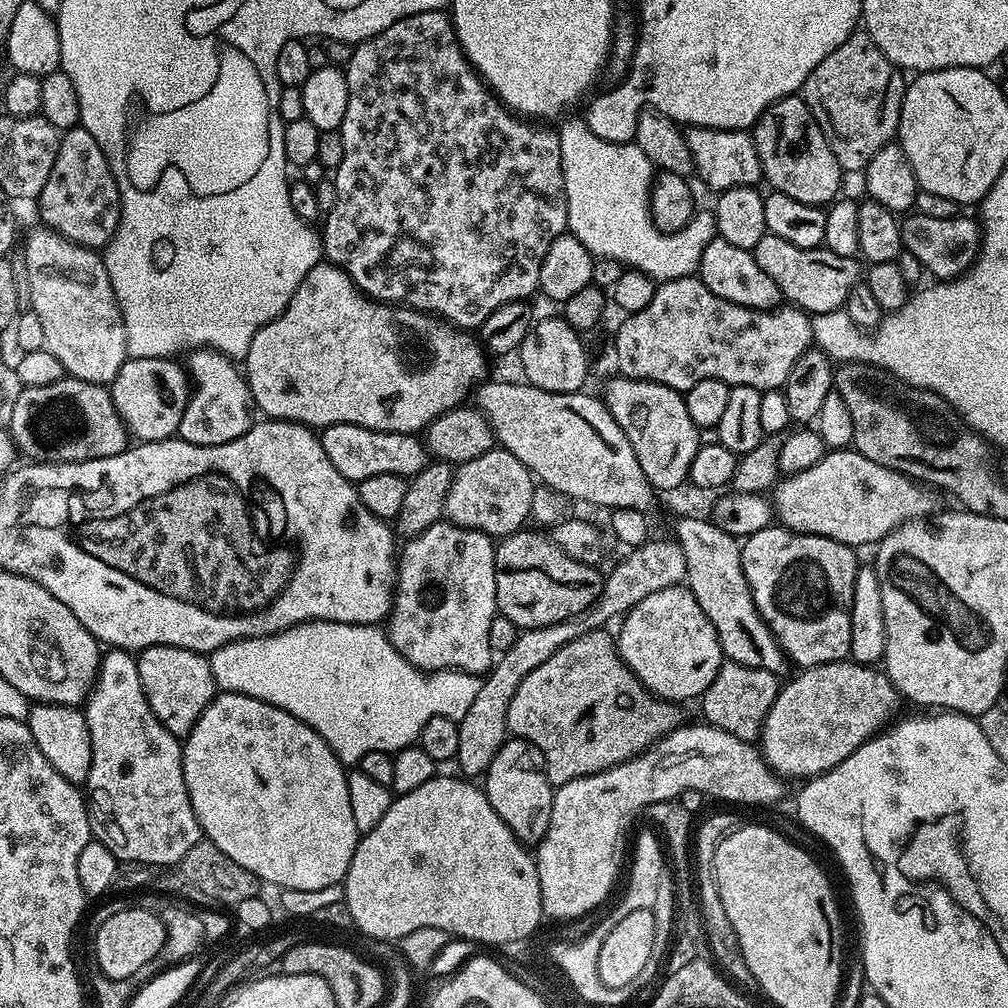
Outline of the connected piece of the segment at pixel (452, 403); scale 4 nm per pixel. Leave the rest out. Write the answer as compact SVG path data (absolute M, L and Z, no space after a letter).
M321 262L306 274L306 278L302 278L302 286L294 290L294 298L290 298L286 310L282 310L278 318L266 322L266 326L262 326L258 334L254 334L254 342L250 342L250 350L242 357L242 371L250 386L253 405L259 411L261 408L265 417L273 420L306 424L313 430L323 430L332 424L353 424L375 432L420 434L427 429L430 422L434 422L434 418L446 414L451 408L461 407L467 401L464 399L467 396L469 399L473 395L477 385L489 375L487 359L489 360L489 357L486 355L483 343L471 331L455 328L448 321L426 312L419 312L417 308L401 306L396 302L374 300L371 296L366 296L364 291L336 264Z

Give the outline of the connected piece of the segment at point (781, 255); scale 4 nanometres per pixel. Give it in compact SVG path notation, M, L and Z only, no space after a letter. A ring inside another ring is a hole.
M765 234L762 242L751 249L751 253L758 266L762 266L762 271L772 279L774 286L778 286L781 297L789 305L812 316L841 311L850 290L854 290L854 286L862 280L862 264L856 256L839 256L823 246L803 248L794 246L794 242L786 242L786 238Z

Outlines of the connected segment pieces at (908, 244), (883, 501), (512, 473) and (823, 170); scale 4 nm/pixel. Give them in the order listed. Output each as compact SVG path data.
M917 212L909 213L901 219L900 241L903 249L914 254L930 275L939 281L955 279L967 271L979 255L982 230L972 217L958 214L952 219L929 218Z
M838 448L825 451L824 457L814 462L810 470L784 476L775 485L770 499L774 505L775 519L783 527L792 532L805 532L807 536L825 536L856 550L859 549L859 544L879 545L881 540L885 540L892 531L906 522L931 517L938 508L935 494L937 495L931 487L913 480L905 473L878 466L878 462L870 462L870 458L866 458L861 452Z
M493 446L486 454L455 469L450 482L450 494L446 494L444 516L447 523L478 530L493 538L503 538L511 532L521 531L527 525L524 523L529 522L532 515L531 498L536 488L532 473L522 466L522 462L518 462L518 458L514 458L514 454L510 454L503 446Z
M799 95L775 100L757 118L751 134L764 171L763 179L766 184L768 180L767 187L771 191L786 194L803 204L817 206L827 206L841 195L842 170L838 166L838 158L834 158L834 150L830 150L826 134L822 134L814 114Z

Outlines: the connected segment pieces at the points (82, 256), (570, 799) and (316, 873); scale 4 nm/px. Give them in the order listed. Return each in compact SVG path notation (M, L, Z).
M37 226L24 240L22 251L25 254L27 269L30 270L30 309L38 314L42 322L42 331L46 334L44 347L58 362L62 362L65 373L71 379L85 380L105 386L111 385L118 370L129 359L126 346L126 326L122 322L120 307L110 286L110 274L106 274L101 253L91 248L62 238L52 228Z
M685 722L650 745L642 754L598 774L574 778L553 791L550 826L544 831L534 852L542 906L547 919L576 920L594 911L611 894L616 875L620 872L620 864L616 861L620 839L627 834L636 815L639 812L641 815L652 803L675 801L686 790L698 790L711 799L713 796L716 800L729 800L732 804L772 804L783 798L785 781L764 761L764 754L755 743L734 738L734 734L726 734L726 730L718 730L713 724L699 723Z
M220 692L208 703L202 718L190 730L190 734L183 741L184 749L184 777L186 790L190 794L190 802L194 806L194 814L200 823L201 833L222 850L222 854L230 854L238 866L246 866L256 875L257 880L265 885L277 884L277 889L293 888L294 890L322 890L331 884L341 883L348 872L350 862L354 858L354 850L358 843L358 833L354 826L354 813L350 811L350 790L346 790L348 772L340 759L326 746L326 742L313 728L306 726L294 714L286 714L286 710L278 710L278 706L270 706L258 698L250 698L246 694L237 692Z

